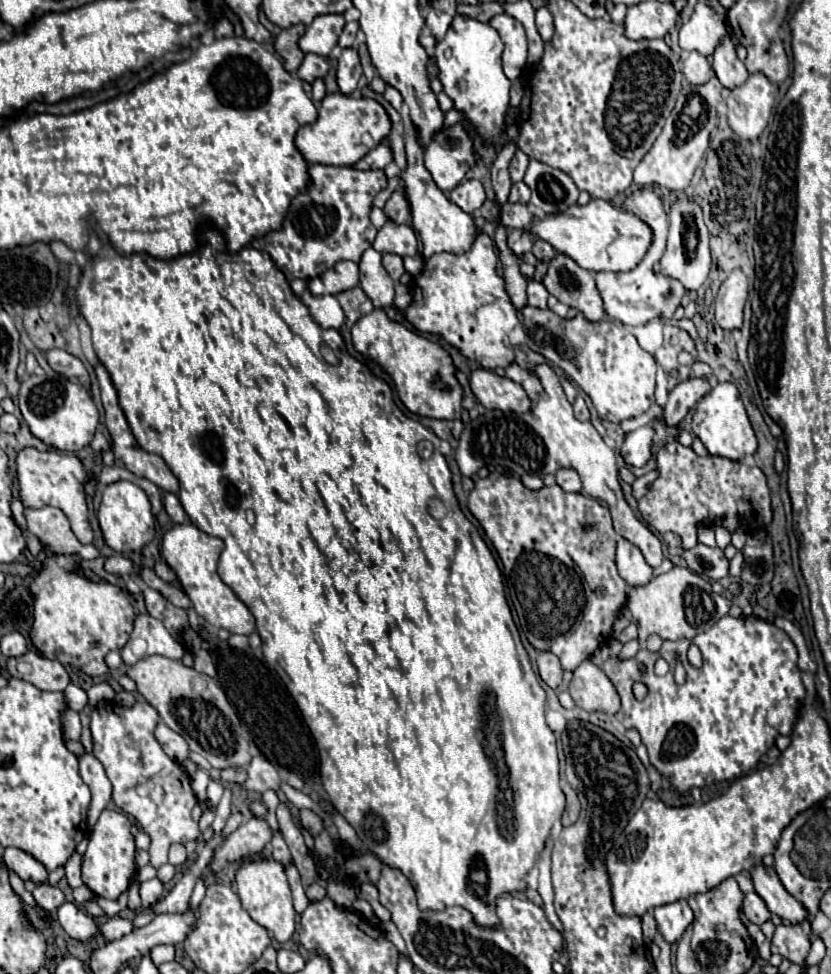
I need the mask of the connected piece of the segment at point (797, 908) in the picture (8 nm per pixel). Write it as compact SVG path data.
M756 865L750 871L750 877L754 881L754 889L764 899L768 909L774 915L778 915L782 921L796 925L796 923L802 923L808 917L806 907L782 887L774 869L764 867L764 865Z

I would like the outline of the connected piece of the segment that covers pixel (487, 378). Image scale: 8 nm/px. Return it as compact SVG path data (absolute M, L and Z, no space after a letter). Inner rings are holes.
M486 369L472 371L470 387L486 409L500 409L512 413L530 411L532 401L522 389L522 385L514 383L508 377L500 377L494 371L486 371Z

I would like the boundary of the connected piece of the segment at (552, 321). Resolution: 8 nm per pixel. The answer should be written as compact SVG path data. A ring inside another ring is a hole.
M526 305L520 313L528 335L526 345L576 381L592 399L600 419L620 423L650 409L656 387L656 361L638 345L628 329L610 321L590 323L584 315L564 319L548 307L540 309Z

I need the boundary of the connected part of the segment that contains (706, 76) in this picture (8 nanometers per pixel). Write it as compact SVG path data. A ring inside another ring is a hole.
M692 51L684 59L684 75L692 85L702 85L712 77L712 67L702 53Z

